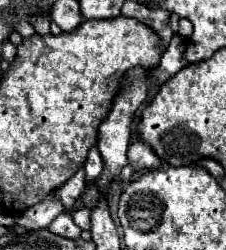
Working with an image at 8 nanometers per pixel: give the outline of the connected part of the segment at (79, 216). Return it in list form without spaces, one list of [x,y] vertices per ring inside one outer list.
[[[82,208],[82,210],[76,210],[76,212],[72,214],[72,218],[74,218],[74,222],[76,222],[82,230],[90,230],[90,228],[92,228],[92,226],[90,226],[90,214],[92,214],[90,208]]]

